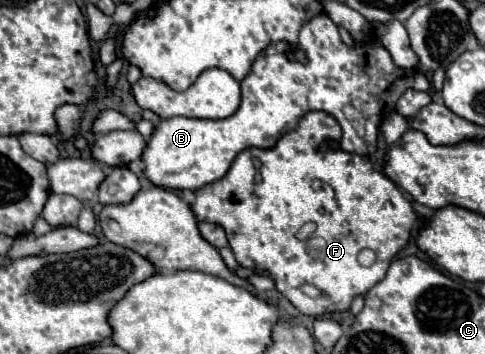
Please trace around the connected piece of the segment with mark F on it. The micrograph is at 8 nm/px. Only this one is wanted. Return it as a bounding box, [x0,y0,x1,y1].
[190,112,418,318]

